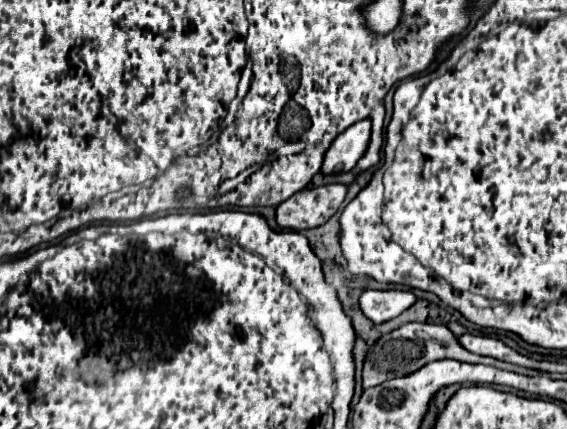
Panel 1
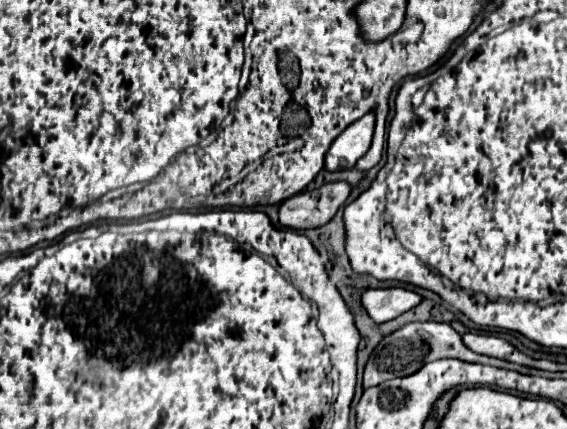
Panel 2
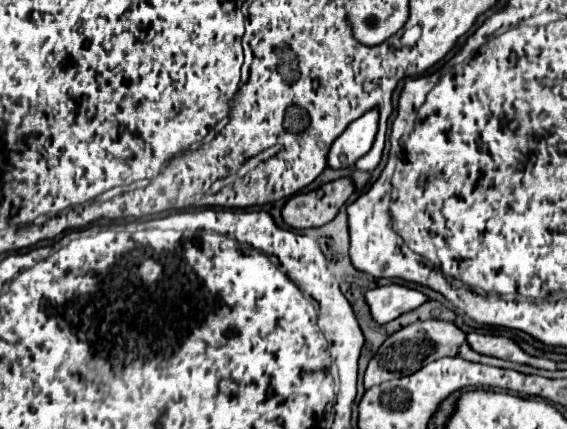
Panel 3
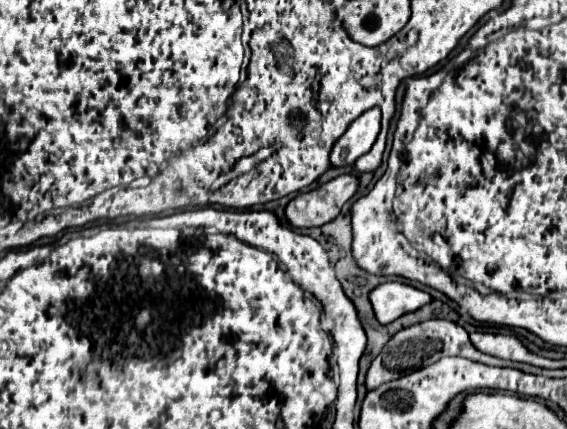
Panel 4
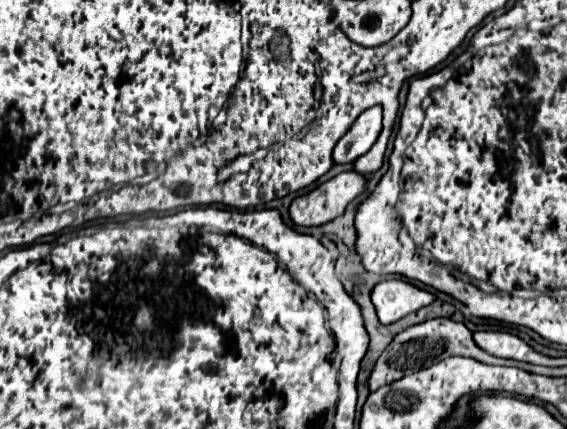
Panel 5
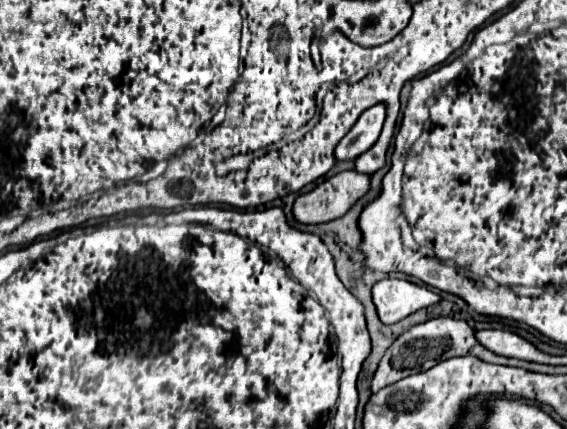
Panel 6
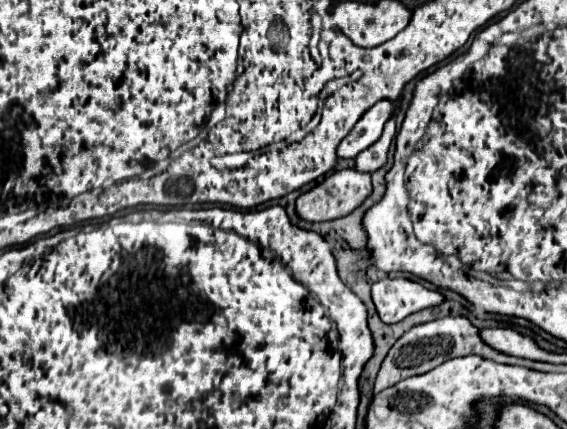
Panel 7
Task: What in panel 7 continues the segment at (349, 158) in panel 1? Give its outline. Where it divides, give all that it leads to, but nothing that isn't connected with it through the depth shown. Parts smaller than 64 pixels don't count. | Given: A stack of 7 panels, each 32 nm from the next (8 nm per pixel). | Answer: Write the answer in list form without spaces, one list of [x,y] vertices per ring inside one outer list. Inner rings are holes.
[[[380,100],[376,102],[356,124],[356,128],[340,142],[338,156],[340,158],[356,158],[358,152],[366,150],[370,144],[374,144],[382,130],[384,124],[394,116],[394,112],[400,108],[400,100]]]

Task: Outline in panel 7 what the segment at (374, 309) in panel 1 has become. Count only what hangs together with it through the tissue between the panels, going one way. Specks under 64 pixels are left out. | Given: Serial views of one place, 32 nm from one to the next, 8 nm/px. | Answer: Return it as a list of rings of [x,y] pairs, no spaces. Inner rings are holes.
[[[384,278],[372,286],[372,300],[382,322],[394,324],[418,310],[440,306],[446,298],[410,278]]]

